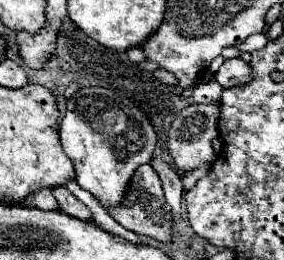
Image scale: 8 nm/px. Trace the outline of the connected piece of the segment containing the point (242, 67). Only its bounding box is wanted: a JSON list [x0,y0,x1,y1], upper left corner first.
[215,59,253,89]

